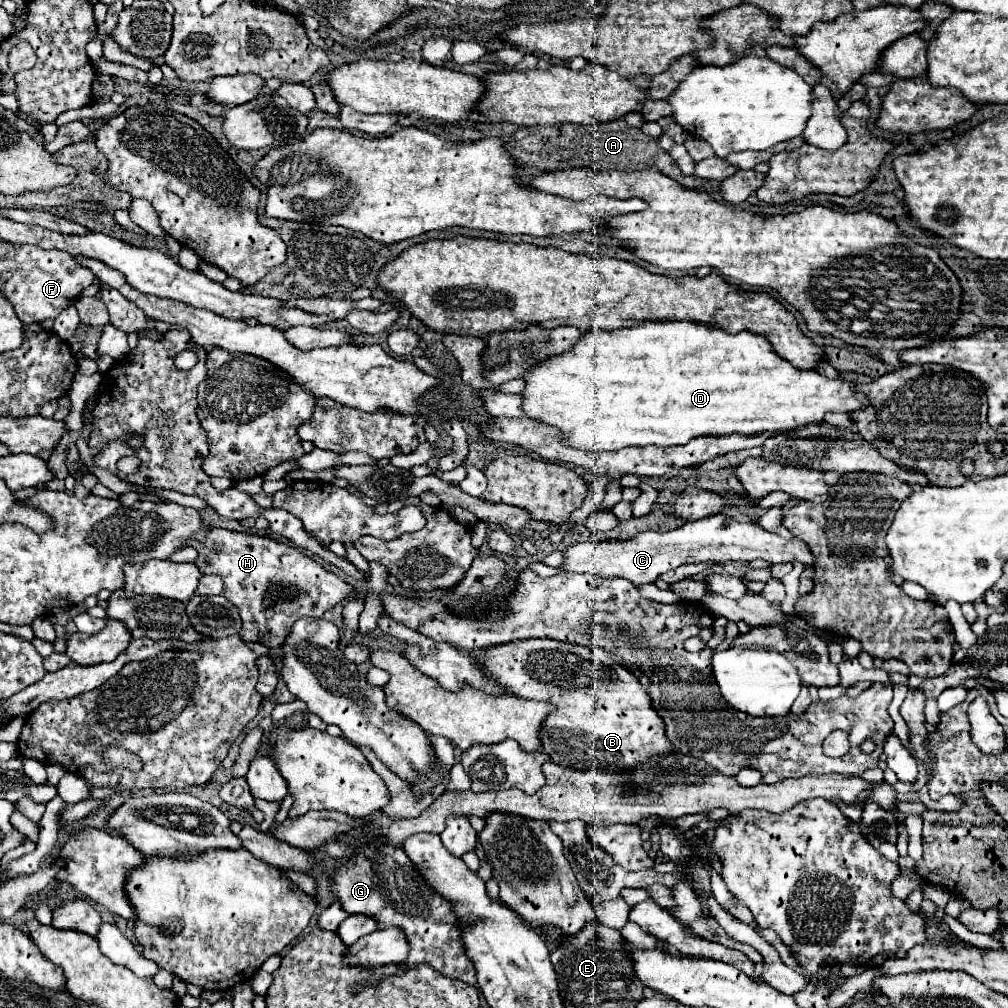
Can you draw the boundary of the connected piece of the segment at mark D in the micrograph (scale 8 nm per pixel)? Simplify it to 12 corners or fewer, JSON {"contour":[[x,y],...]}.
{"contour":[[589,330],[523,378],[585,450],[821,424],[871,402],[767,336]]}

